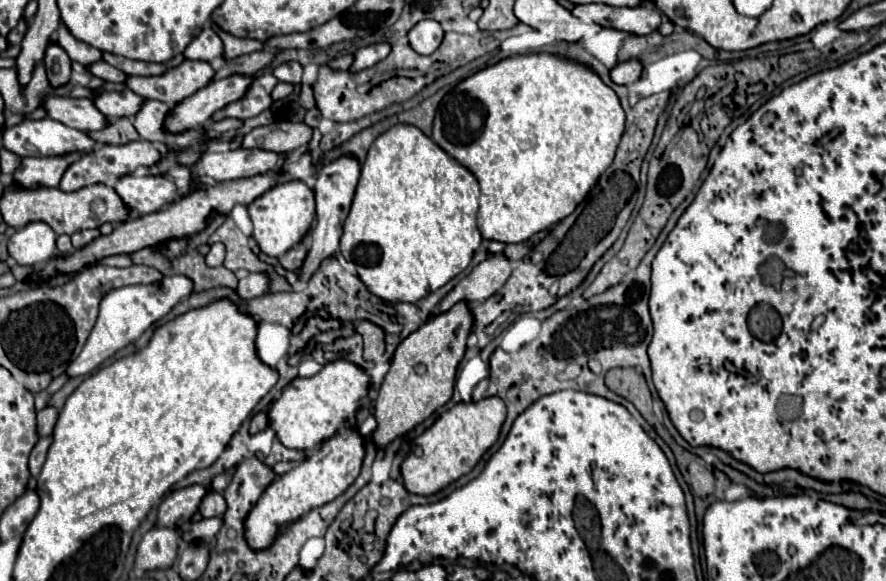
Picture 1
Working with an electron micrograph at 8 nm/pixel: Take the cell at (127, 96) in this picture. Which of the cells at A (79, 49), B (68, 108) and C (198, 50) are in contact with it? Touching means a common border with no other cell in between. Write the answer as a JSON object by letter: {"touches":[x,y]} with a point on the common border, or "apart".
{"A":"apart","B":{"touches":[99,110]},"C":"apart"}

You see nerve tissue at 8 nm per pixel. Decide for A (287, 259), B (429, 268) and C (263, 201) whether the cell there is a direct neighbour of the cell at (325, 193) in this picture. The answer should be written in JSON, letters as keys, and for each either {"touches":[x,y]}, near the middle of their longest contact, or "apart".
{"A":{"touches":[306,255]},"B":{"touches":[350,207]},"C":{"touches":[314,201]}}

